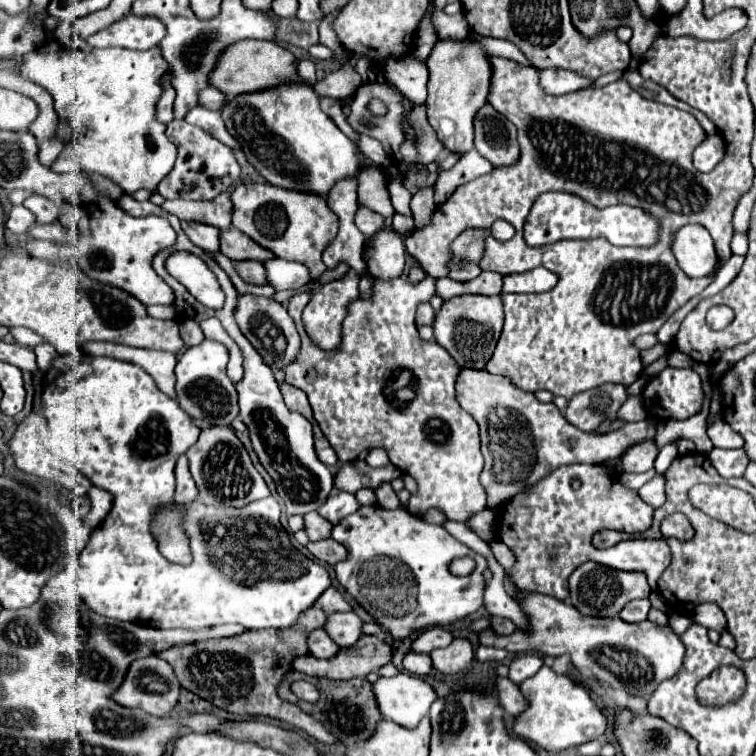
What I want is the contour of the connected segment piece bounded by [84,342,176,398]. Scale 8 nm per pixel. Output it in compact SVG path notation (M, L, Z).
M96 342L96 344L86 344L84 348L86 354L90 356L108 356L124 362L132 362L140 368L144 368L158 388L174 398L174 364L176 356L170 352L160 352L160 350L146 350L146 348L132 348L124 344L106 344L106 342Z

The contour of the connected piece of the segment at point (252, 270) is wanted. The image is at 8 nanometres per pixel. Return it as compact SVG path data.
M240 260L240 262L234 262L234 270L248 284L266 284L264 268L256 260Z

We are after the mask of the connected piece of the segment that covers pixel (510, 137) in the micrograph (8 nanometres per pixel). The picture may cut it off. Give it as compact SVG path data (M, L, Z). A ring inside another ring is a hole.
M484 104L474 116L474 146L492 166L510 166L520 156L516 126L490 104Z

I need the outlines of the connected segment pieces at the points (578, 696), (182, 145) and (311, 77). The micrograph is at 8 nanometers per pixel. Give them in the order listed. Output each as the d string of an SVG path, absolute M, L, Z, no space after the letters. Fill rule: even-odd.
M542 666L532 678L524 680L520 684L520 690L528 706L522 714L516 716L512 724L512 732L518 738L538 744L548 752L560 752L596 740L604 734L608 726L606 716L596 708L590 694L582 686L574 684L568 676L560 676L552 672L552 668L548 666Z
M172 120L166 126L168 140L176 146L178 156L172 172L158 184L158 192L166 200L184 198L184 200L212 200L220 192L228 190L240 176L240 166L234 158L234 152L220 144L210 134L202 132L200 128L194 128L186 124L184 120Z
M300 60L298 62L298 76L302 76L302 80L310 82L310 86L316 82L316 66L312 60Z

